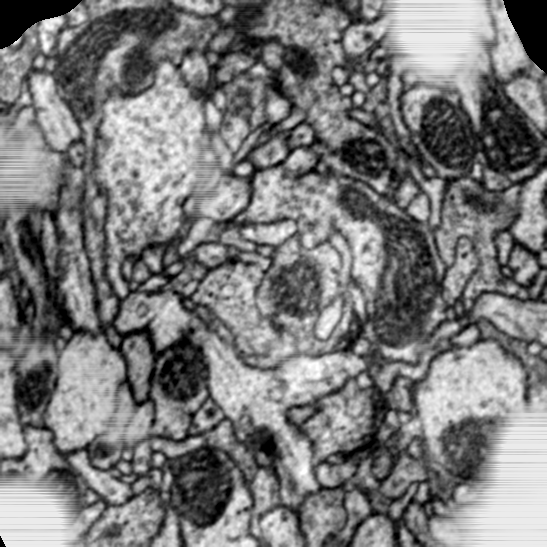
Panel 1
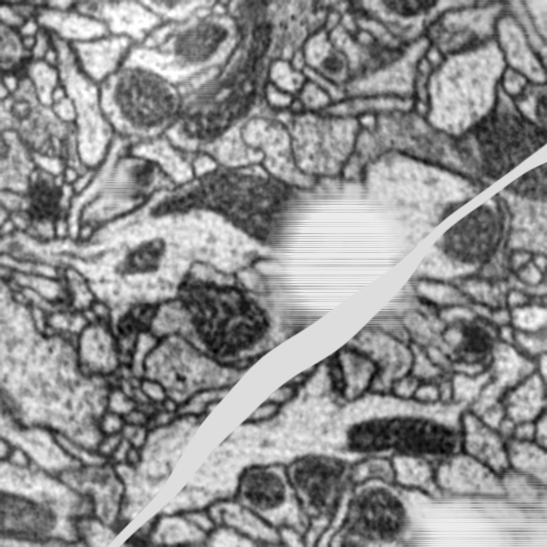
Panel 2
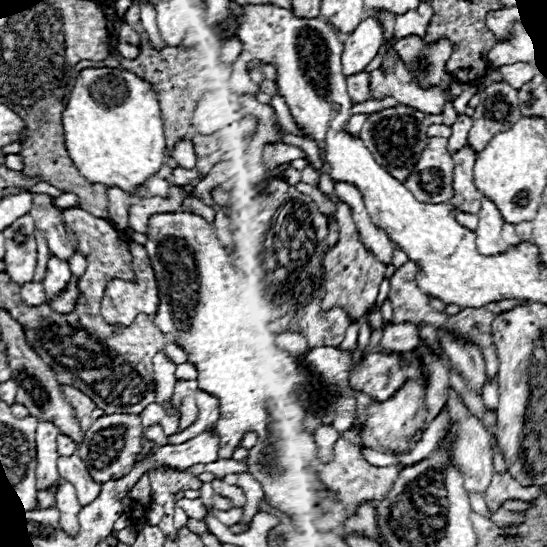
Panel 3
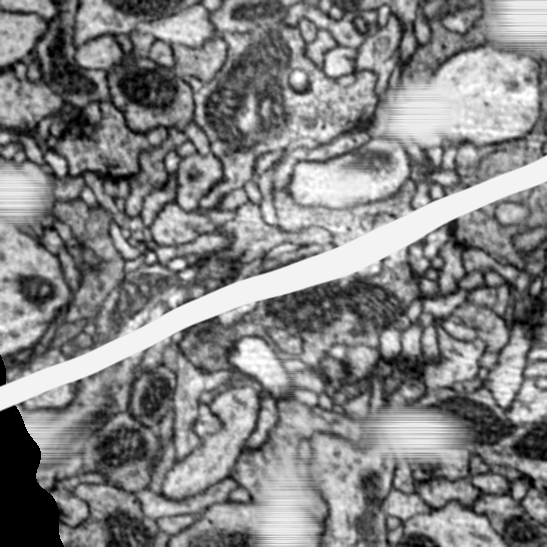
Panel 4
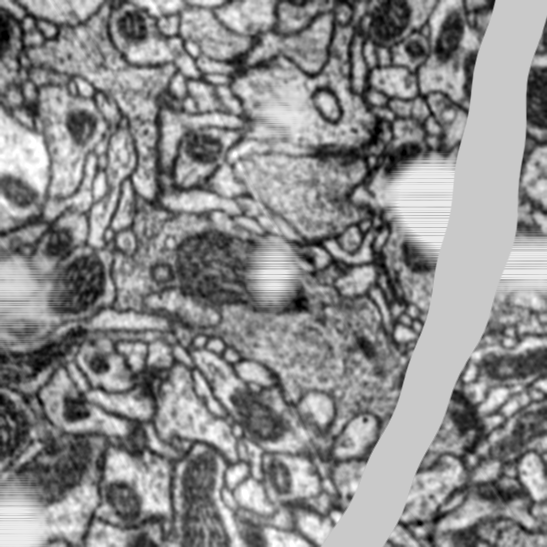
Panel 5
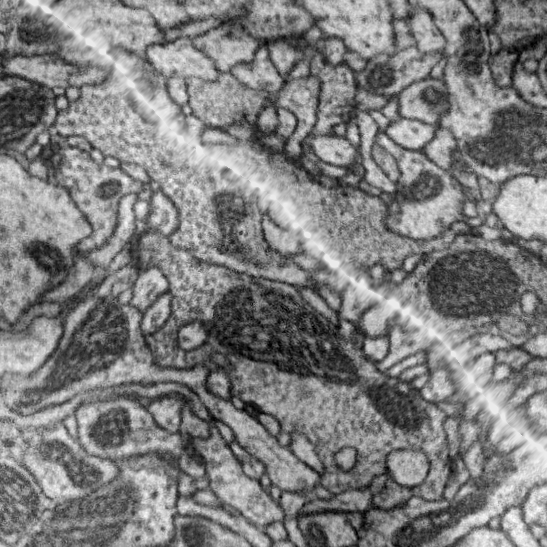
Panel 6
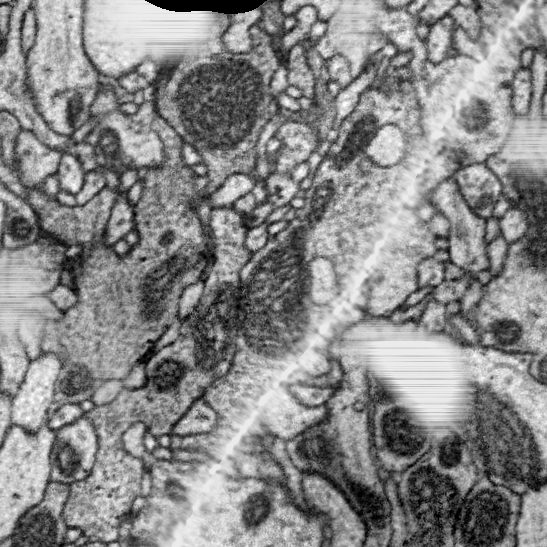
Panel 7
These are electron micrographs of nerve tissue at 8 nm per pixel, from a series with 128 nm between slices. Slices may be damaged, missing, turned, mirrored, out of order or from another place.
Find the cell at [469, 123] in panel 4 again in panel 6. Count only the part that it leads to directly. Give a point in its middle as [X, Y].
[539, 209]

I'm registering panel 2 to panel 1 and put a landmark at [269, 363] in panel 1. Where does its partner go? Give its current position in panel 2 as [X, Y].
[291, 391]

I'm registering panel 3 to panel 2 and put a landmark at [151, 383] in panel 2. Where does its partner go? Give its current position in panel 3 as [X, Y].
[366, 312]

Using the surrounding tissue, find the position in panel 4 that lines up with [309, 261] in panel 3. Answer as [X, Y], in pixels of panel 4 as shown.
[335, 318]

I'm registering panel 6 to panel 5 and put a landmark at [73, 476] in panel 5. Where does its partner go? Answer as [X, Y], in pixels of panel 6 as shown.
[88, 544]

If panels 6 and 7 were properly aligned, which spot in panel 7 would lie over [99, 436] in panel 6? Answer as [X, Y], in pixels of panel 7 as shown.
[410, 439]

